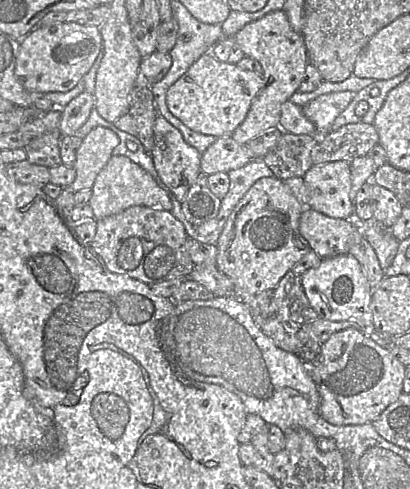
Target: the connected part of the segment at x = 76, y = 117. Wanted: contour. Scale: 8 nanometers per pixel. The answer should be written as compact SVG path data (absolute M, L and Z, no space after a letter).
M84 91L60 110L58 132L61 136L75 136L75 133L89 118L95 106L94 94Z

